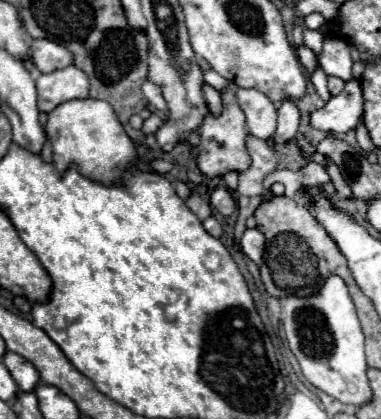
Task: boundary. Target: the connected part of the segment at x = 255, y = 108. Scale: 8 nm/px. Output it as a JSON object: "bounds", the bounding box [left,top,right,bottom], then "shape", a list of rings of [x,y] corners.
{"bounds":[236,88,276,138],"shape":[[[238,88],[236,102],[240,104],[248,132],[256,138],[270,138],[276,132],[276,108],[272,102],[254,88]]]}

